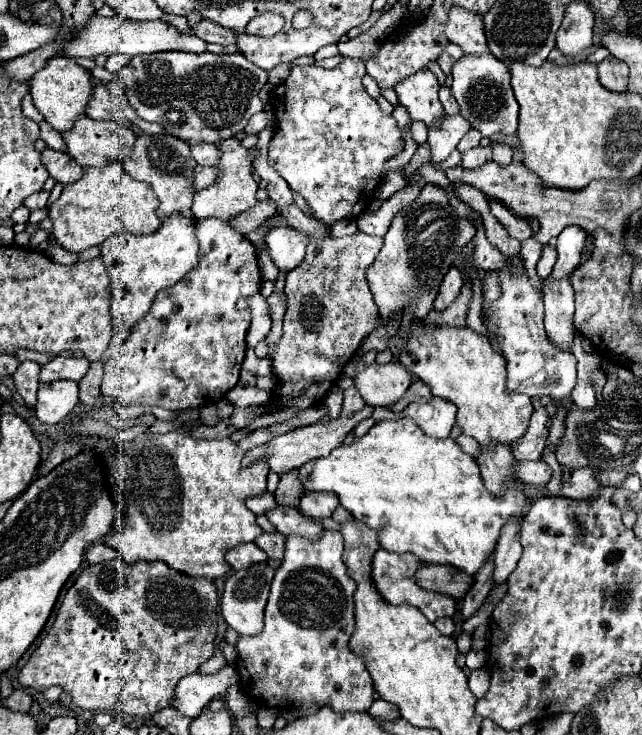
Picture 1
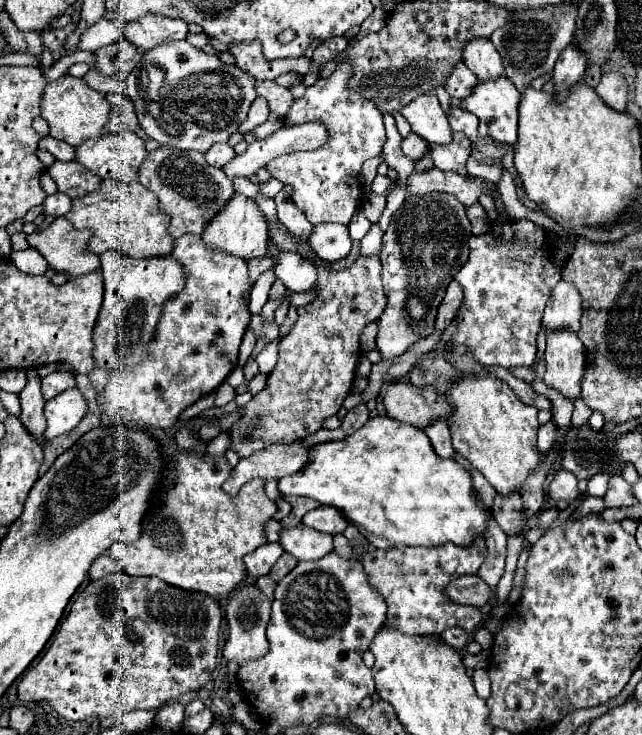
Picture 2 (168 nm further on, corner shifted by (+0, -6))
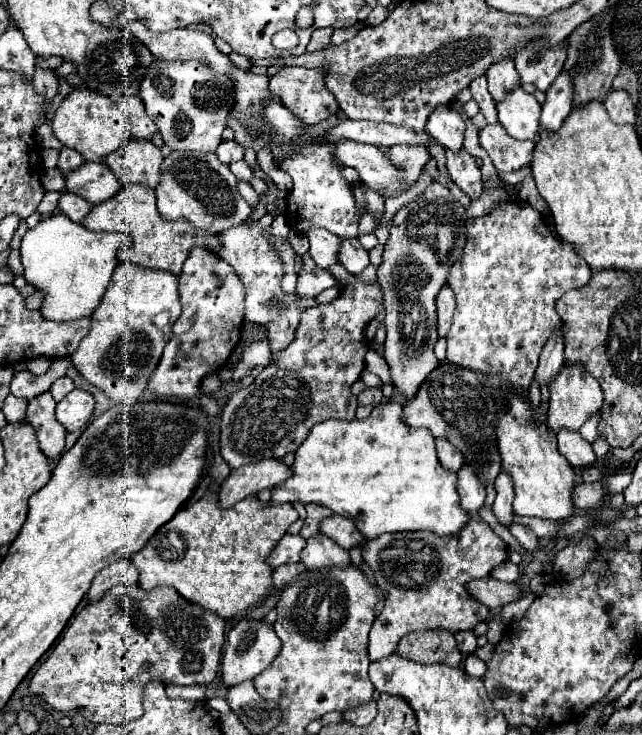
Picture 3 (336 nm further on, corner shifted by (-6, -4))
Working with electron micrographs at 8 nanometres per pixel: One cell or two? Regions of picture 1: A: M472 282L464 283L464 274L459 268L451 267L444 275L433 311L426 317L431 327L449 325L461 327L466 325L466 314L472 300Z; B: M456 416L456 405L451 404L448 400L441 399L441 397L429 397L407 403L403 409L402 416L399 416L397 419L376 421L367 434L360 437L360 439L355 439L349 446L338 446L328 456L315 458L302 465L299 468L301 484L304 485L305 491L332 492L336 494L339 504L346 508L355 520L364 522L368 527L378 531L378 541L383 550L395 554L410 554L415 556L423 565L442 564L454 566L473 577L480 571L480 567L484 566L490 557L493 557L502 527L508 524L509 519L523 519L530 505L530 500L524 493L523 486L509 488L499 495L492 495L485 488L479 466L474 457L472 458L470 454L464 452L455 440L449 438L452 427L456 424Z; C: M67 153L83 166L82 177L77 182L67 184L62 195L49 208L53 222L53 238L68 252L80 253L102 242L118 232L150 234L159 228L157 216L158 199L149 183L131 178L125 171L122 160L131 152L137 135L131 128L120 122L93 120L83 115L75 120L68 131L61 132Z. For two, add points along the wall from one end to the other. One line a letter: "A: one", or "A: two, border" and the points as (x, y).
A: two, border (464, 283), (459, 293), (447, 307), (441, 311), (433, 311)
B: two, border (402, 416), (410, 418), (425, 433), (431, 436), (448, 438)
C: two, border (120, 161), (112, 159), (103, 165), (83, 167)

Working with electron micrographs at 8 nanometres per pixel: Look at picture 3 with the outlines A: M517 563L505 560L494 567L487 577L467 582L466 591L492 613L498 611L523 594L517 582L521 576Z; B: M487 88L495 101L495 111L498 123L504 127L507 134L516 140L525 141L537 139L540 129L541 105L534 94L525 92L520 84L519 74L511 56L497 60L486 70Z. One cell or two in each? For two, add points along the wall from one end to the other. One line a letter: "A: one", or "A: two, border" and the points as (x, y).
A: two, border (489, 575), (502, 581), (517, 582)
B: two, border (519, 85), (511, 88), (495, 102)

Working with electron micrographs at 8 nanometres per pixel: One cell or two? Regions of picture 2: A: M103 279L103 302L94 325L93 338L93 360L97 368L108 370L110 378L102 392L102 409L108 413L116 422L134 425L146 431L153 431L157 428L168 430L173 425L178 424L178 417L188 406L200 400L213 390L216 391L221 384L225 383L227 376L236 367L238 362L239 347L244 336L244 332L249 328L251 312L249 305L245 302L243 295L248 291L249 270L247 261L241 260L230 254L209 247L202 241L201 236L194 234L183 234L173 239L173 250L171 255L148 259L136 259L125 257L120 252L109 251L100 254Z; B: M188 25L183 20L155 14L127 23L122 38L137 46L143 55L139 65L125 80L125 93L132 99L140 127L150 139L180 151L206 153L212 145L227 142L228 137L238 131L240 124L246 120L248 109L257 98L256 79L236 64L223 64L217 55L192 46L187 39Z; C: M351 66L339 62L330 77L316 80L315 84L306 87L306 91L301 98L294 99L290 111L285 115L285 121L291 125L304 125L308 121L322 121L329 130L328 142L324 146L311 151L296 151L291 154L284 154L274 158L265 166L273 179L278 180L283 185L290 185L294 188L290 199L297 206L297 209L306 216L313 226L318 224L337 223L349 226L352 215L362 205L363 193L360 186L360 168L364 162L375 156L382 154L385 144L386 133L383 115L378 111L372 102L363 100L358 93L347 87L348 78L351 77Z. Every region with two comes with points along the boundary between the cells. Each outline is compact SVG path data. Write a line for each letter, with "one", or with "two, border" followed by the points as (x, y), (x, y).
A: two, border (170, 255), (183, 268), (183, 288), (162, 307), (146, 356), (130, 369), (110, 374)
B: two, border (186, 39), (164, 41), (143, 53)
C: one

